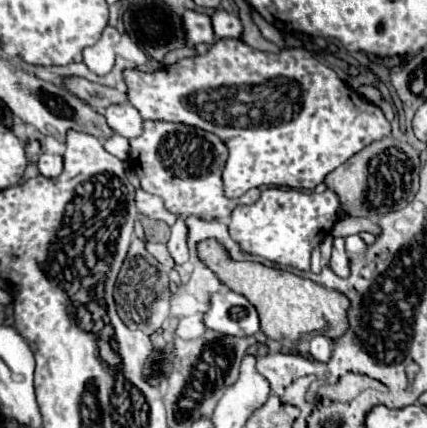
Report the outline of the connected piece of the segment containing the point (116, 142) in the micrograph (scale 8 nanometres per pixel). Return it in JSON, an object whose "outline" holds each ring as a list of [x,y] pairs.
{"outline":[[[112,134],[112,136],[106,138],[102,144],[104,144],[104,148],[106,148],[110,154],[114,154],[116,158],[120,158],[120,160],[128,160],[130,146],[128,146],[128,140],[126,140],[124,136],[120,136],[120,134]]]}

